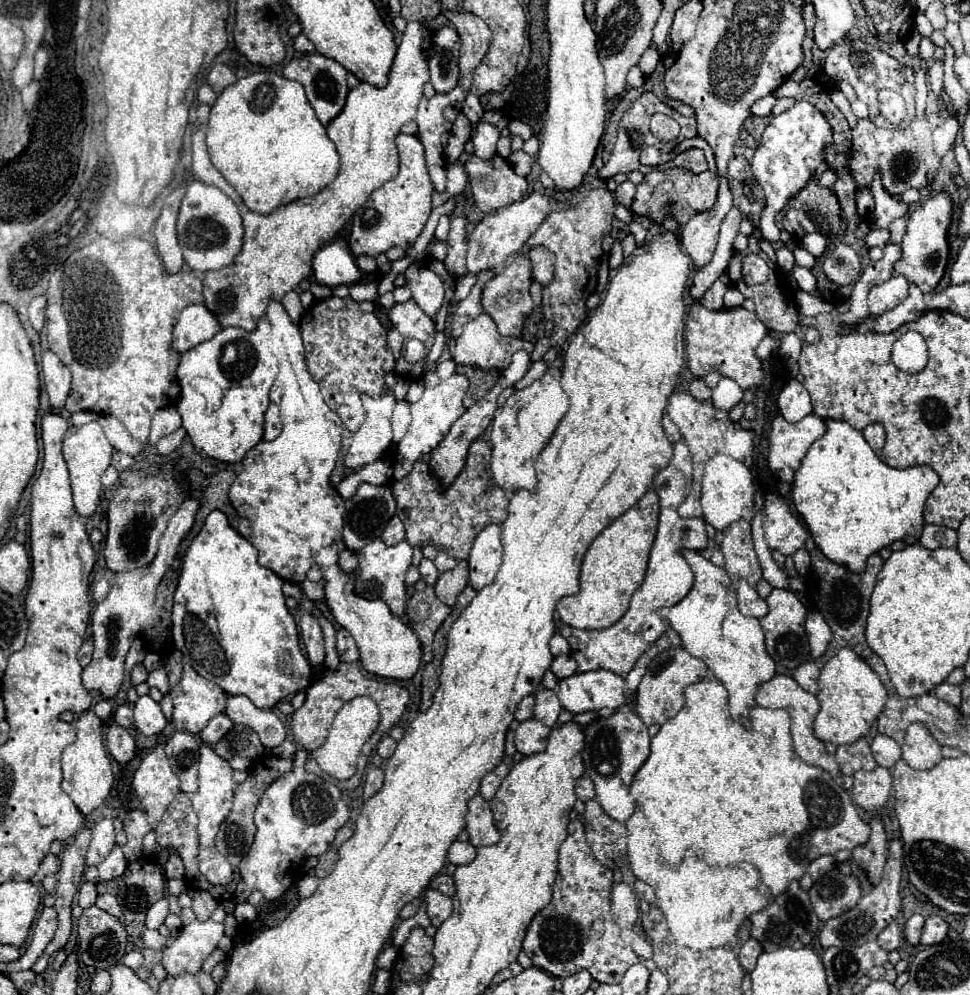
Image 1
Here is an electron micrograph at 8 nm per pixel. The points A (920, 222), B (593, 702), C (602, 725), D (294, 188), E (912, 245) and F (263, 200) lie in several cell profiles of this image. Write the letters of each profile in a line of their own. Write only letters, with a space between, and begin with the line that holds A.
A E
B
C
D F

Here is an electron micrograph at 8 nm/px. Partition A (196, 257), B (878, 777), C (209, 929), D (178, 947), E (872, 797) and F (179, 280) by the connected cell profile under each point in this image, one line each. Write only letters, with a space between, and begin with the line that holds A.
A
B E
C D
F

